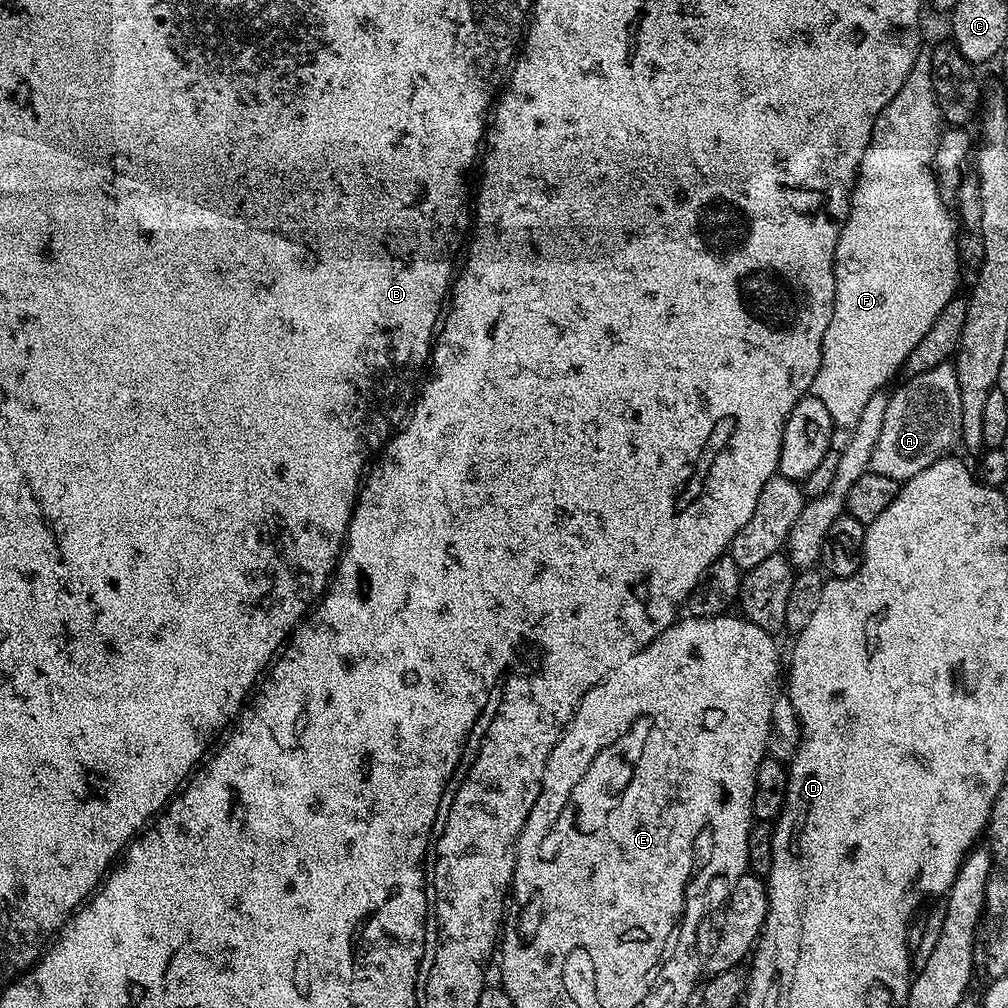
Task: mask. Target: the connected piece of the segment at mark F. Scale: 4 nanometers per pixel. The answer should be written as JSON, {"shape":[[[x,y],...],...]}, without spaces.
{"shape":[[[927,51],[916,53],[916,61],[910,70],[910,74],[902,82],[902,90],[894,94],[894,98],[884,108],[883,112],[874,122],[872,127],[872,140],[866,146],[866,154],[860,163],[860,170],[856,174],[856,186],[852,189],[852,202],[848,205],[848,217],[844,219],[844,225],[838,238],[838,246],[834,250],[834,278],[836,279],[836,293],[834,294],[834,310],[830,318],[830,326],[826,326],[826,334],[822,338],[822,350],[820,351],[820,369],[812,383],[812,392],[820,398],[820,407],[843,430],[851,430],[858,422],[862,409],[875,392],[885,387],[884,383],[901,371],[907,356],[924,335],[935,324],[940,311],[946,306],[949,299],[957,295],[956,287],[960,284],[960,248],[956,245],[957,221],[953,213],[948,213],[949,205],[940,197],[940,188],[936,185],[936,173],[934,161],[936,158],[936,141],[942,131],[940,108],[936,104],[936,95],[932,89],[932,58]]]}

